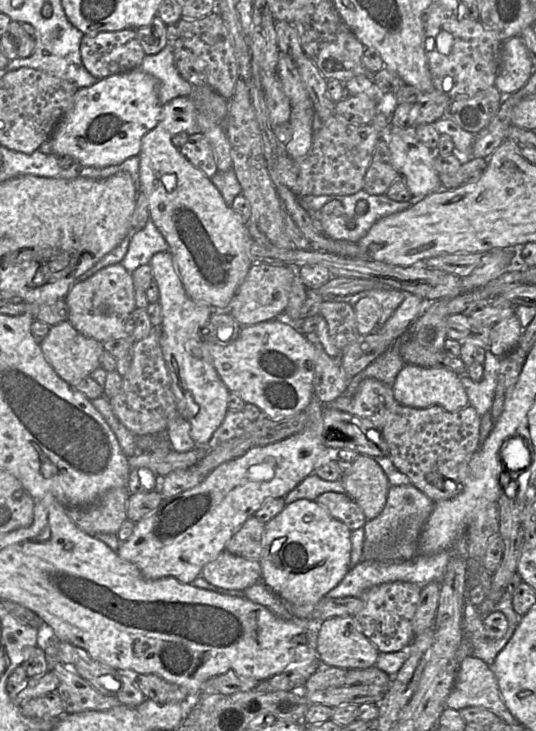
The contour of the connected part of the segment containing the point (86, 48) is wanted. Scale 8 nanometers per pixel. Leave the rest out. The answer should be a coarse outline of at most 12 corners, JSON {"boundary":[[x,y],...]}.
{"boundary":[[135,29],[83,34],[80,53],[97,80],[139,68]]}

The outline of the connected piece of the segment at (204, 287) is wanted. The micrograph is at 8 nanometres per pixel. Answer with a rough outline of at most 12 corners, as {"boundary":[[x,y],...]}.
{"boundary":[[176,97],[141,139],[139,177],[187,295],[225,311],[251,266],[241,216],[172,143]]}

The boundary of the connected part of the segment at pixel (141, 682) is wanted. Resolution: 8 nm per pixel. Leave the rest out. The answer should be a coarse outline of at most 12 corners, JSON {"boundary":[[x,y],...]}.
{"boundary":[[156,674],[133,675],[146,699],[183,703],[186,692]]}

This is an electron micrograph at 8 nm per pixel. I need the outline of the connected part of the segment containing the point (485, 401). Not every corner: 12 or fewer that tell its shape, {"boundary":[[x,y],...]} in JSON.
{"boundary":[[486,350],[483,377],[461,376],[469,405],[491,412],[500,358]]}

